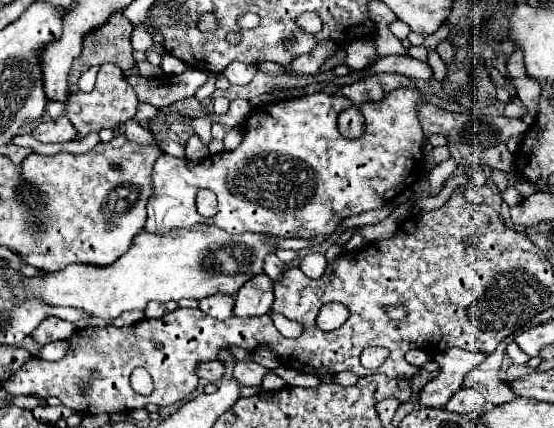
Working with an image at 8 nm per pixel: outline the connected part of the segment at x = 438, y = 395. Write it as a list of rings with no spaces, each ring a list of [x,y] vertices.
[[[447,349],[435,355],[435,363],[439,365],[439,375],[431,379],[421,395],[419,401],[423,407],[445,407],[449,397],[461,389],[465,375],[485,361],[485,353],[465,351],[465,349]]]

